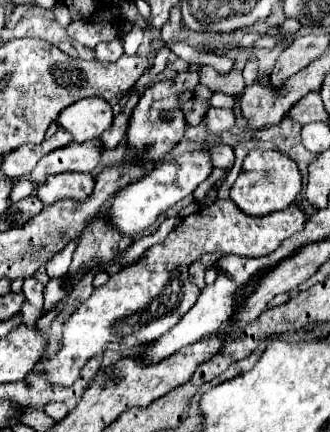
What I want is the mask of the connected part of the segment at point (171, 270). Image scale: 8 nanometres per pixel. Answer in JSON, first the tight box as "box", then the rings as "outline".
{"box":[41,198,307,386],"outline":[[[219,198],[199,210],[203,212],[183,218],[163,242],[147,248],[137,262],[109,276],[105,286],[95,288],[89,300],[71,314],[63,326],[61,350],[41,360],[51,384],[71,386],[89,358],[107,350],[127,352],[173,328],[197,302],[199,288],[189,280],[189,266],[203,252],[223,250],[225,254],[263,256],[275,252],[279,244],[299,232],[307,220],[295,204],[269,216],[245,216],[231,200]]]}

